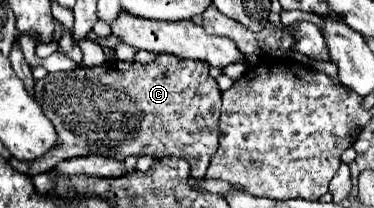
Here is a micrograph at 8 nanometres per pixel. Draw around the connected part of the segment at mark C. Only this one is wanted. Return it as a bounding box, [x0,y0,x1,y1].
[19,56,221,176]

